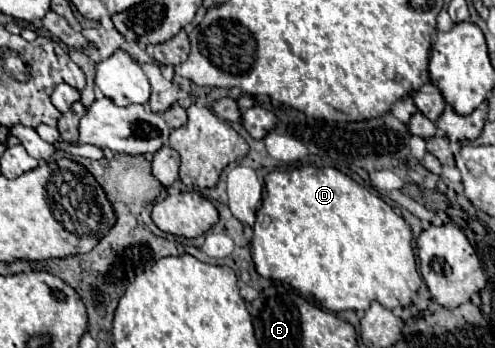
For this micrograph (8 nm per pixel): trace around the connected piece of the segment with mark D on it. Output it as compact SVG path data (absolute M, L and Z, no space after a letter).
M313 165L301 166L285 170L285 172L269 172L265 176L265 198L261 208L257 210L256 221L253 226L253 240L251 240L251 252L253 252L253 262L257 272L263 278L271 278L271 280L281 280L285 284L291 284L295 290L299 290L305 298L313 299L319 302L323 308L331 310L331 312L341 312L341 310L355 310L355 312L365 312L369 308L369 304L373 300L377 300L379 304L383 304L385 308L393 310L397 306L409 306L413 300L413 294L417 292L419 284L421 284L421 276L417 274L415 268L415 254L413 254L413 236L411 236L411 228L407 226L407 222L395 214L395 210L383 202L379 196L375 196L373 192L369 192L365 186L357 184L355 180L351 180L349 176L345 176L343 172L332 167L319 168Z

